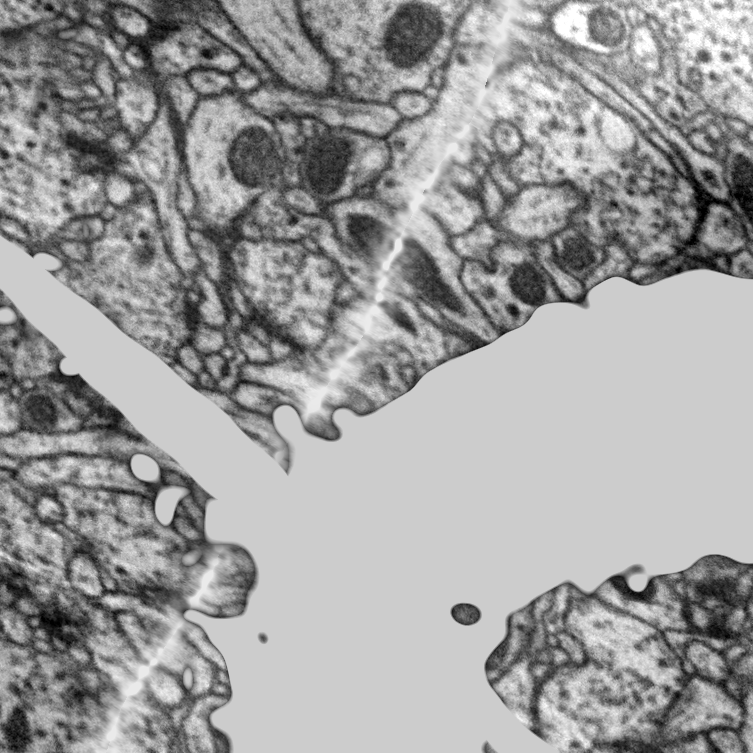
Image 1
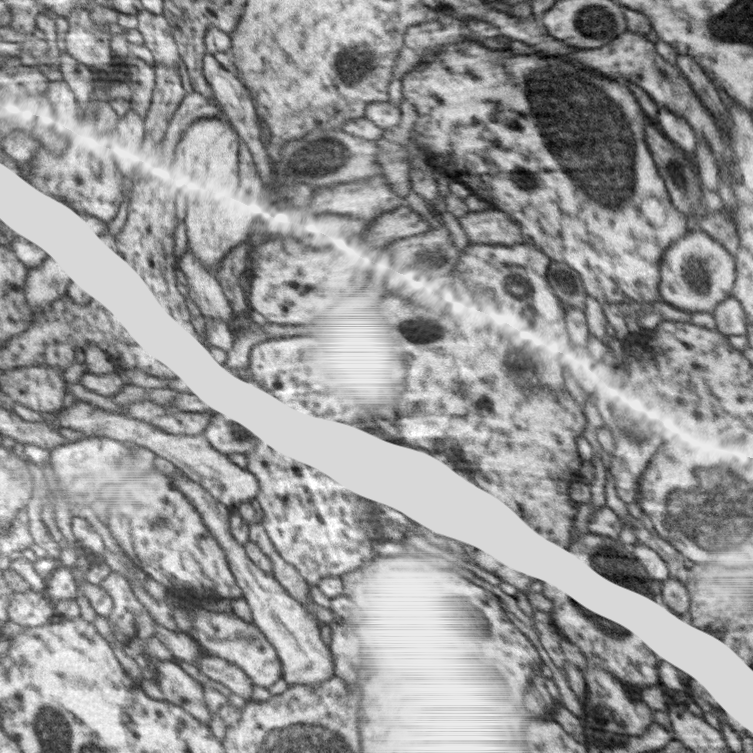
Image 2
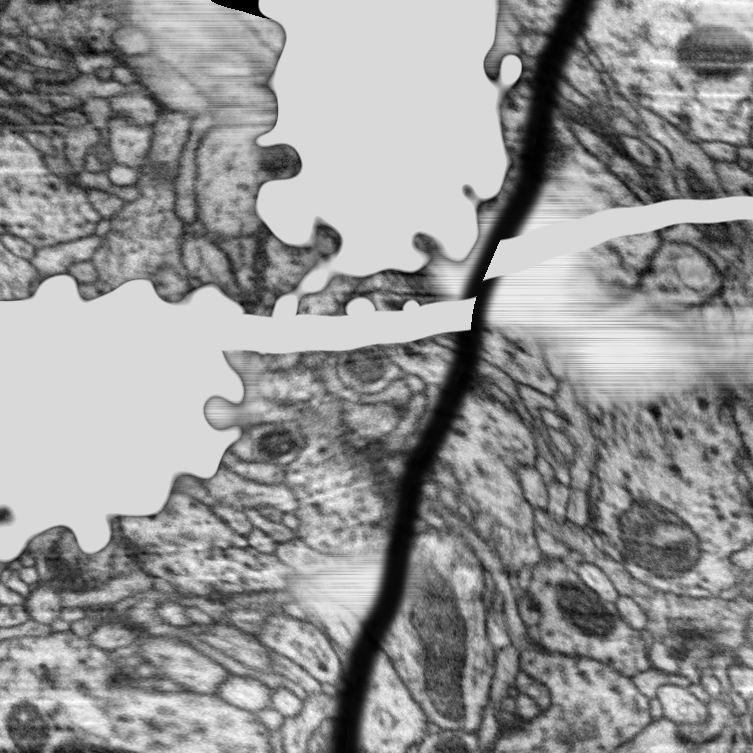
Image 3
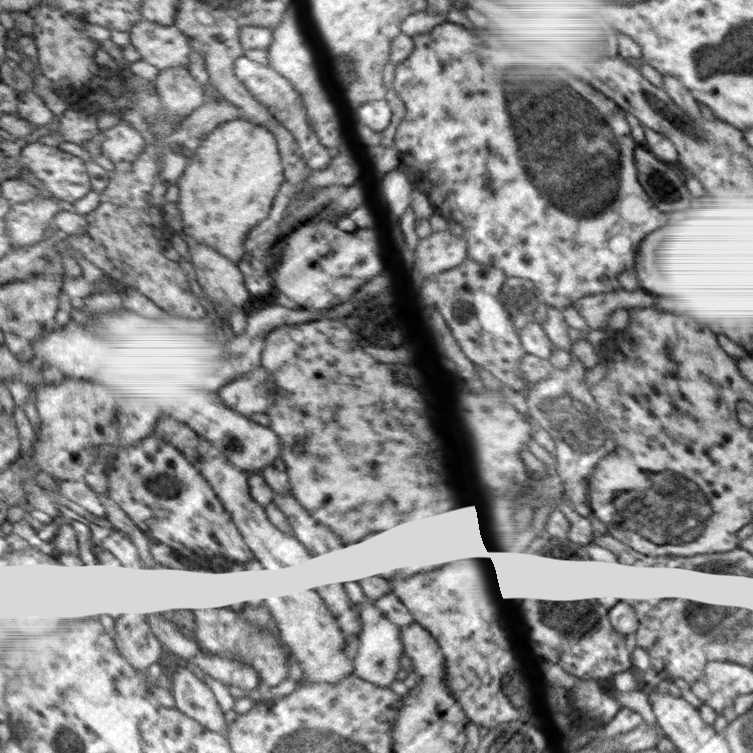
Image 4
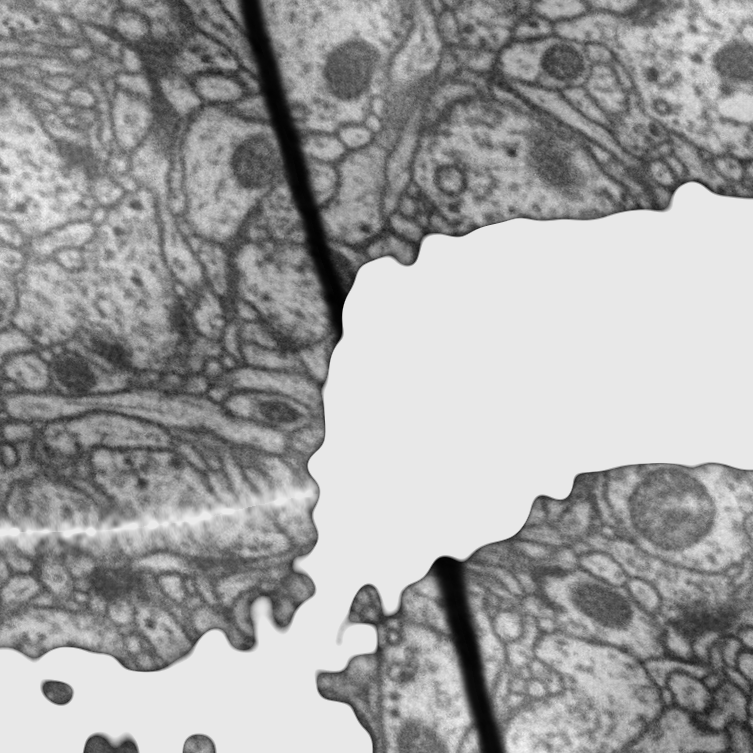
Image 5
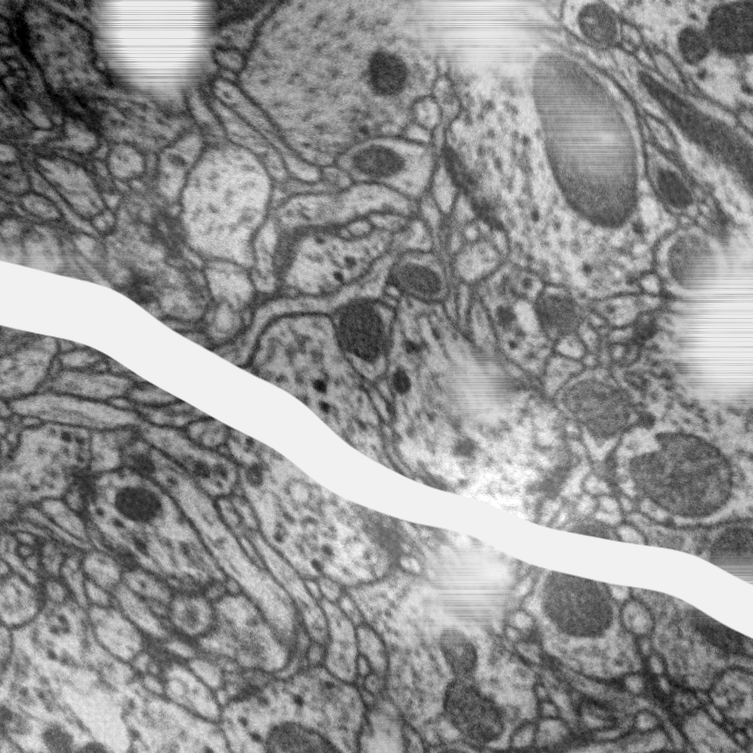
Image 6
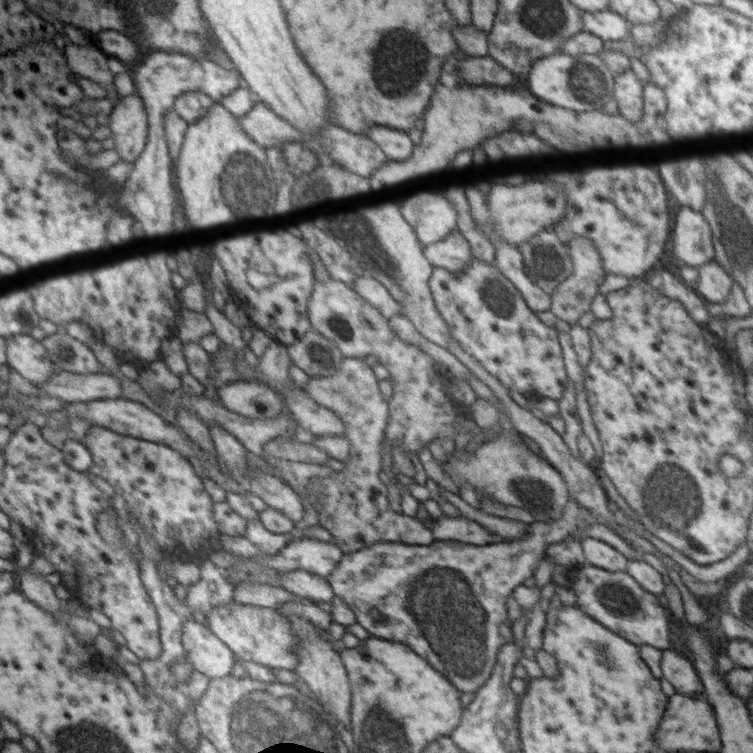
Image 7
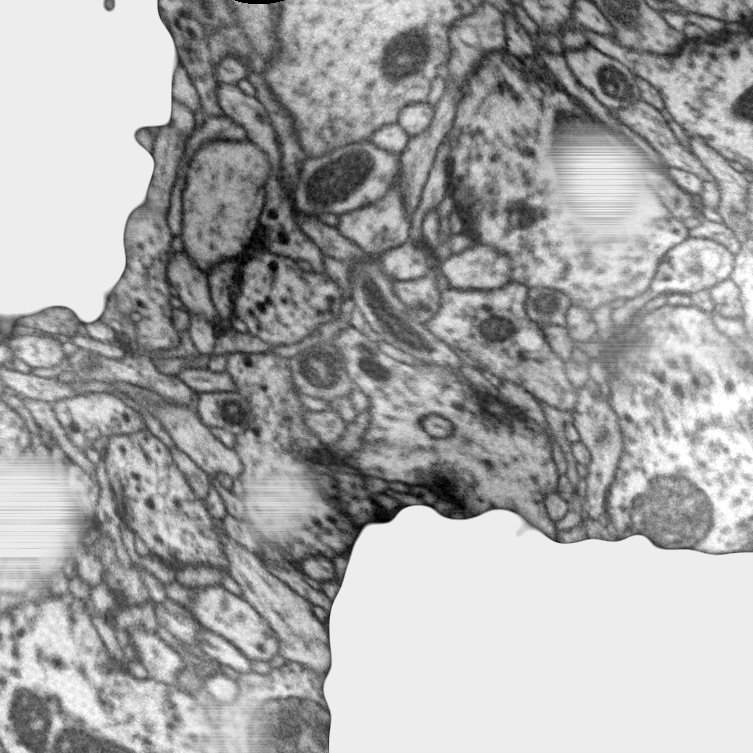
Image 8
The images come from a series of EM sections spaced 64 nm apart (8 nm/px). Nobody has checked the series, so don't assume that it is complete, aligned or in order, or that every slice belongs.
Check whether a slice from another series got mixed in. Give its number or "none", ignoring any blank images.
none

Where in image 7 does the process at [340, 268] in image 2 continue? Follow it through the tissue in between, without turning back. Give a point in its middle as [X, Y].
[268, 270]

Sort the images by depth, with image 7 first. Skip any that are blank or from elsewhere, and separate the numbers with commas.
7, 1, 5, 3, 8, 2, 4, 6

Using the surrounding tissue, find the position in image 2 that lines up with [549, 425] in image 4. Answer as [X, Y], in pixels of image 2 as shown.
[609, 421]

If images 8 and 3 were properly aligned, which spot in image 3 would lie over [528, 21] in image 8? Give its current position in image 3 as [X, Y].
[517, 21]

